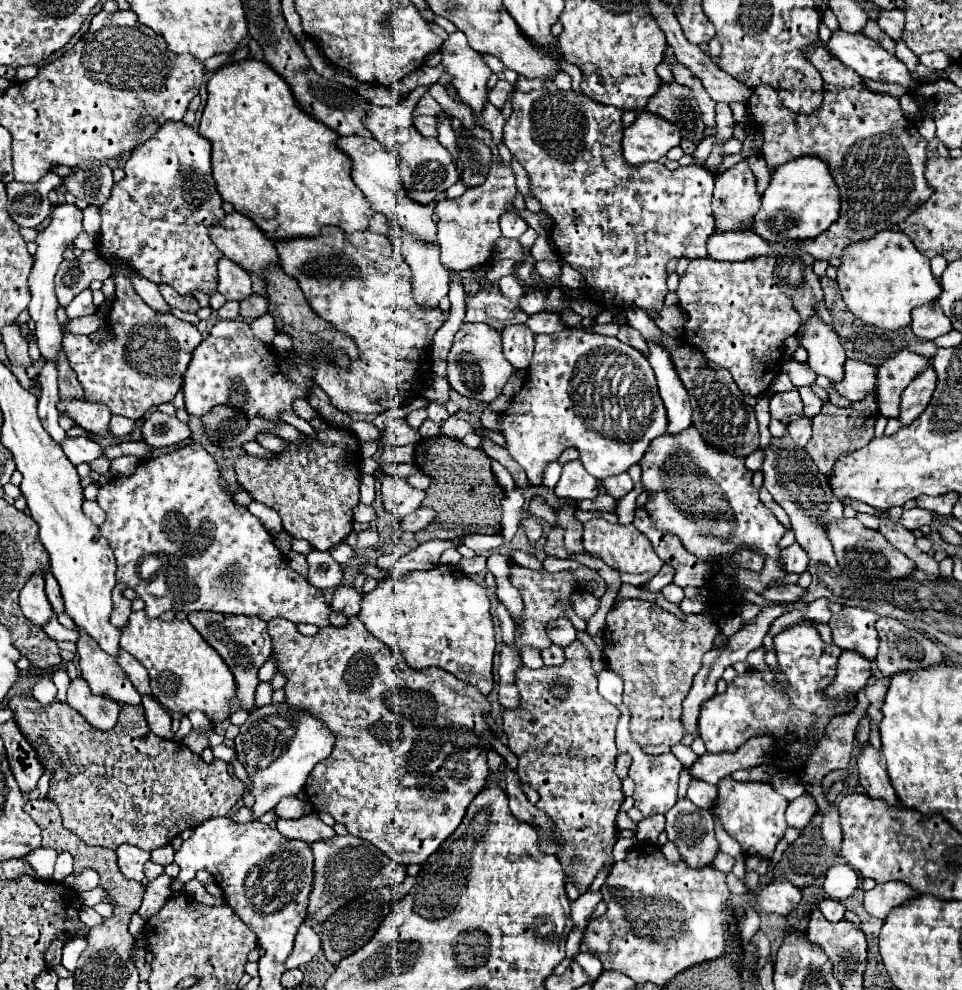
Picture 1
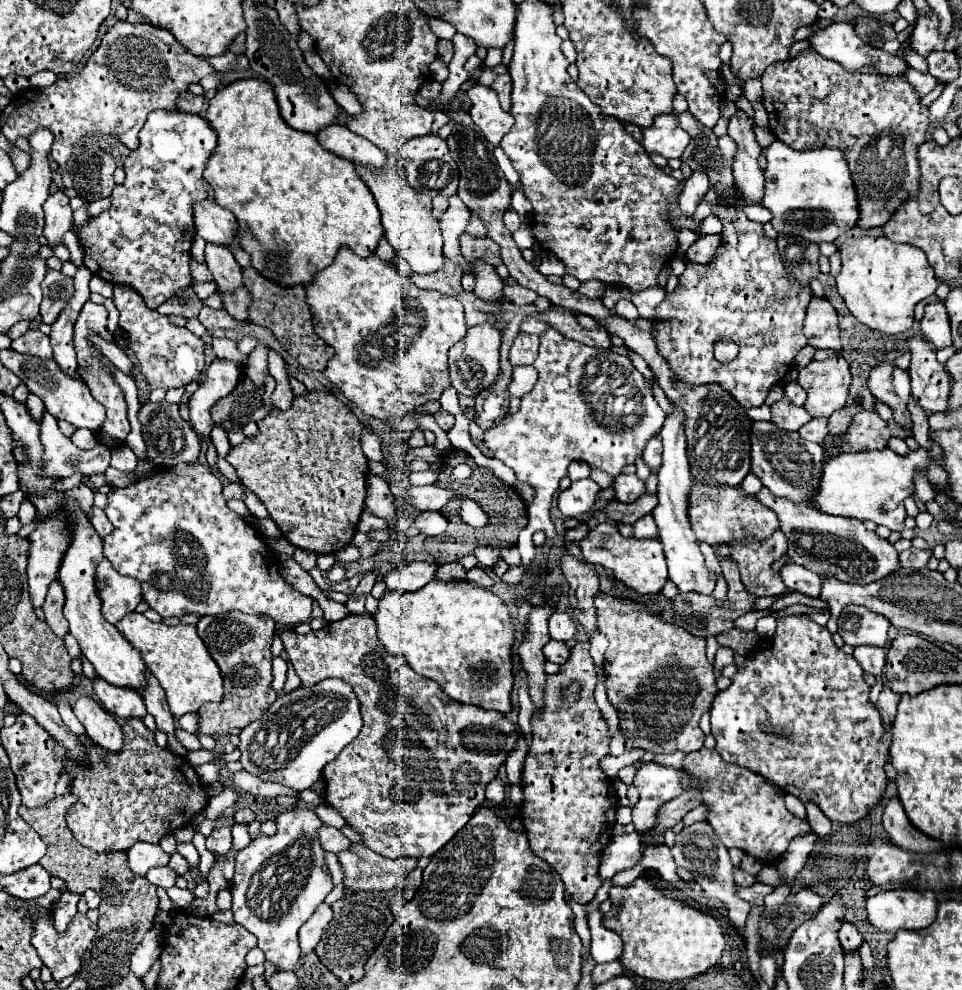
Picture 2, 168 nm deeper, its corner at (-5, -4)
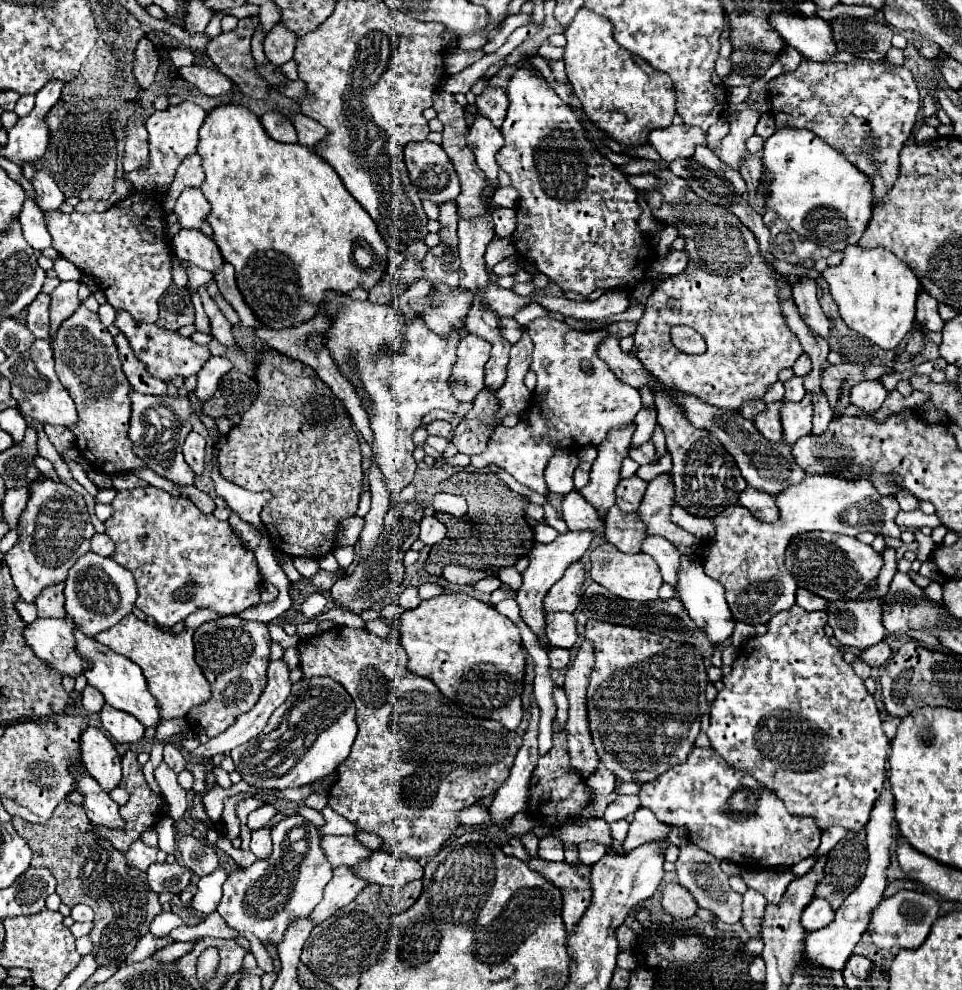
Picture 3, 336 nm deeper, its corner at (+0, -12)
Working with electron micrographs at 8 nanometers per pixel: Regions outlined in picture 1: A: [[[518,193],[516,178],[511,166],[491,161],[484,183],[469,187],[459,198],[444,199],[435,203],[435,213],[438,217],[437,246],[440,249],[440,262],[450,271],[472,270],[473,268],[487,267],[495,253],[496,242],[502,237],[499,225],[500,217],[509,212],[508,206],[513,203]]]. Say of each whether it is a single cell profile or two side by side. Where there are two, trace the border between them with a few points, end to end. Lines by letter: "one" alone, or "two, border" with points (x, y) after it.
A: one

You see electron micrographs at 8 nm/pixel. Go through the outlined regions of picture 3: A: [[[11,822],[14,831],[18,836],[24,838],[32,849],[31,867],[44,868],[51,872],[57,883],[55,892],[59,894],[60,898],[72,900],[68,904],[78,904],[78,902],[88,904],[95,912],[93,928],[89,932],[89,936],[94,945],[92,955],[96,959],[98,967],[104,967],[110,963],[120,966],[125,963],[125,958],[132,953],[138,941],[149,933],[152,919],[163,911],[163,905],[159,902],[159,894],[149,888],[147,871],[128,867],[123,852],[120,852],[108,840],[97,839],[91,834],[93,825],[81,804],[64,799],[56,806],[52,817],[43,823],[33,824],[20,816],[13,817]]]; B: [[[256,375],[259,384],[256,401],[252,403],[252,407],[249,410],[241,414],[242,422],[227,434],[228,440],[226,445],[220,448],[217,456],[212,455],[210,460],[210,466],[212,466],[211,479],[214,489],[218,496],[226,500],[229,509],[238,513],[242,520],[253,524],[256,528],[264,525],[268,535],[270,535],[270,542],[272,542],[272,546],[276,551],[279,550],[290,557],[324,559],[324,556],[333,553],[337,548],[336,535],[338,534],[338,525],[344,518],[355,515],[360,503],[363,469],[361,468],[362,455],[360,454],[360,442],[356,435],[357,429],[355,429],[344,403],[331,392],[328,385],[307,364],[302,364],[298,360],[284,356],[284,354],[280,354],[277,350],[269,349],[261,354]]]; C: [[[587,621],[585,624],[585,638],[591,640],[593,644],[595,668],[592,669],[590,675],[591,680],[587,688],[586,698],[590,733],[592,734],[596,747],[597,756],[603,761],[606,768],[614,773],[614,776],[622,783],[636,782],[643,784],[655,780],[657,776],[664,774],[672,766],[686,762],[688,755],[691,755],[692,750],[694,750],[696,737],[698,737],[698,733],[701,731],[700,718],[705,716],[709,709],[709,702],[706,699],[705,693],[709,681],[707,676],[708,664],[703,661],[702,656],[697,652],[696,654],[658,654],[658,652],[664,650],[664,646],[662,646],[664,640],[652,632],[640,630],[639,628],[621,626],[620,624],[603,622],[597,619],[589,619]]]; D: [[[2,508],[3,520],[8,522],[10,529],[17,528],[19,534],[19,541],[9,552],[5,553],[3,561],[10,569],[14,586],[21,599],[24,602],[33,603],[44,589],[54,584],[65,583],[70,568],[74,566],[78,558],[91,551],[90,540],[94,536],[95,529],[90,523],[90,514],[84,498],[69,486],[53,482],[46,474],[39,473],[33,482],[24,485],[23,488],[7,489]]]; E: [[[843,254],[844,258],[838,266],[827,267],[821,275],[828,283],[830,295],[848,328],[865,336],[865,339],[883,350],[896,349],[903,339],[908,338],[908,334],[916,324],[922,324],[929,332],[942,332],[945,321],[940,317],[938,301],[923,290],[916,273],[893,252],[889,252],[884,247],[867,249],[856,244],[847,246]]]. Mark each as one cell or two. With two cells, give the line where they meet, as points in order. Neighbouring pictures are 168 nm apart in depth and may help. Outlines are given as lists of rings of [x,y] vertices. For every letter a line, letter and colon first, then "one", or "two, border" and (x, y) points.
A: one
B: two, border (217, 455), (219, 471), (227, 479), (251, 491), (270, 494), (259, 512), (263, 524)
C: one
D: two, border (49, 479), (37, 482), (30, 489), (27, 503), (17, 519), (17, 527)
E: two, border (922, 288), (915, 302), (914, 320), (916, 323)

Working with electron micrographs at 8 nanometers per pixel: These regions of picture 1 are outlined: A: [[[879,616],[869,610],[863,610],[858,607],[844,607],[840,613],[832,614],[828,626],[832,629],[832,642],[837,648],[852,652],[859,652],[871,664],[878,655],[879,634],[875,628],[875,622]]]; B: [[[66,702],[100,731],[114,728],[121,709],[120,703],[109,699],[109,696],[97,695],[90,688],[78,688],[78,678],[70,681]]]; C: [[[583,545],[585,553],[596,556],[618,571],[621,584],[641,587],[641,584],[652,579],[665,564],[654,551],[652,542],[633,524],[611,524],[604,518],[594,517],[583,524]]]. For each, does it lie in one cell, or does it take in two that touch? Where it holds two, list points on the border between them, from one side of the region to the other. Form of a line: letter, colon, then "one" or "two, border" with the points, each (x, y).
A: one
B: one
C: one

